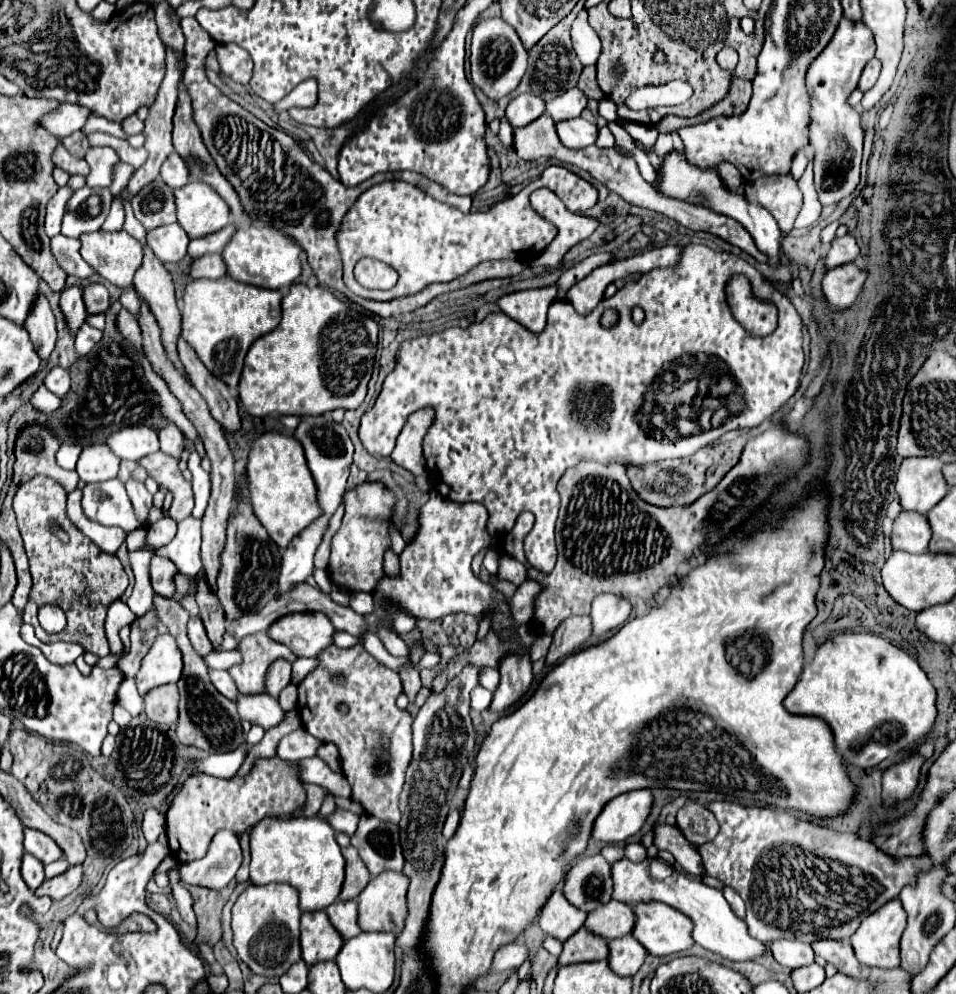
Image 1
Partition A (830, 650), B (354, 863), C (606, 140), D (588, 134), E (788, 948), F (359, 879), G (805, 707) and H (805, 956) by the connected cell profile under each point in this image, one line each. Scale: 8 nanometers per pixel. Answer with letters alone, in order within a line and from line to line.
A G
B F
C
D
E H

